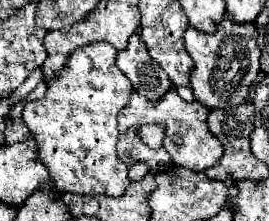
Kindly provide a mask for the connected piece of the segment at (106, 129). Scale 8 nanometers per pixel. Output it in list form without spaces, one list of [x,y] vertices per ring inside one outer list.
[[[91,43],[87,47],[81,47],[79,51],[73,51],[71,59],[67,61],[67,69],[59,71],[59,79],[51,81],[45,97],[25,103],[23,120],[35,137],[35,143],[39,147],[39,159],[47,163],[47,169],[51,171],[51,177],[61,191],[89,197],[107,195],[115,199],[123,195],[131,183],[127,177],[127,165],[117,157],[115,151],[119,137],[117,113],[127,105],[127,99],[131,95],[131,81],[127,81],[125,75],[117,69],[115,55],[117,51],[109,43]]]

